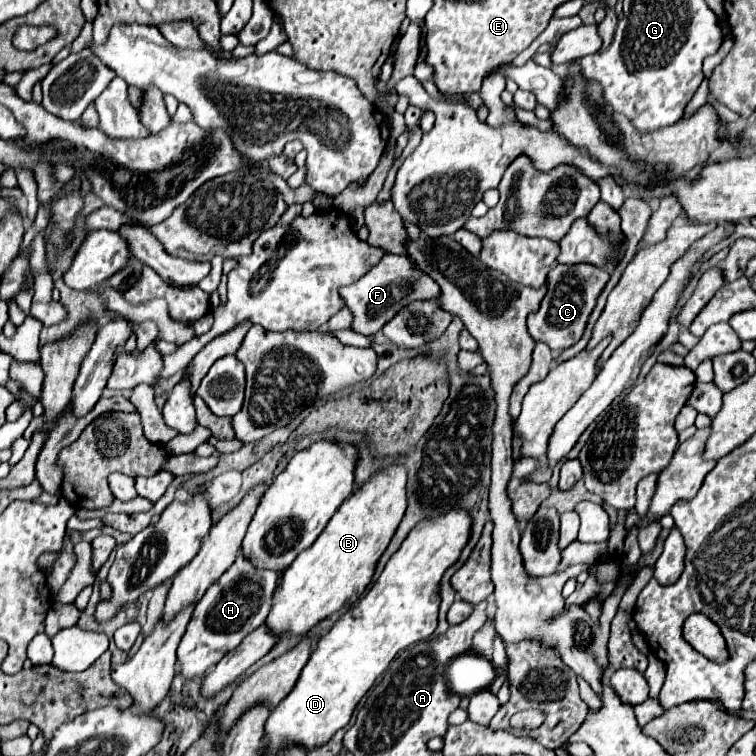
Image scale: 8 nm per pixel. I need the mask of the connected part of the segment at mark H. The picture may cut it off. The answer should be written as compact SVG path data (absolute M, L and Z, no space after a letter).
M238 554L236 562L206 590L194 608L188 630L178 646L180 672L186 678L206 674L210 666L216 666L232 648L236 648L252 630L256 630L270 612L276 584L276 572L258 570L248 560L244 560L244 554Z

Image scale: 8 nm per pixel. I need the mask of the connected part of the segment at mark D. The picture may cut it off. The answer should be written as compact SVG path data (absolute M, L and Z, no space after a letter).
M452 508L444 516L434 516L432 520L422 520L420 524L416 524L416 528L412 528L412 532L402 542L400 550L388 560L380 578L372 584L368 594L356 604L360 616L354 618L352 612L344 612L340 616L340 620L332 626L332 630L320 638L318 648L314 650L308 664L304 666L292 692L272 710L266 722L268 746L264 754L274 754L276 748L282 748L288 742L300 742L306 746L306 750L326 744L336 730L344 728L350 722L356 704L372 688L376 678L388 668L394 656L400 650L408 648L410 644L428 638L436 630L438 606L440 606L440 594L438 594L440 580L444 572L458 562L470 538L470 530L472 530L472 518L468 516L468 512L460 508Z

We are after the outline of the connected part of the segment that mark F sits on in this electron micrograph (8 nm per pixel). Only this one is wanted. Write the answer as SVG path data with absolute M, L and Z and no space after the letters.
M388 254L384 258L380 258L380 262L376 266L372 266L356 284L344 286L340 288L340 298L344 300L346 308L352 312L352 330L364 336L372 336L378 330L382 330L382 326L396 316L396 312L414 302L414 300L432 300L440 294L438 284L422 274L406 256L396 256L396 254Z

